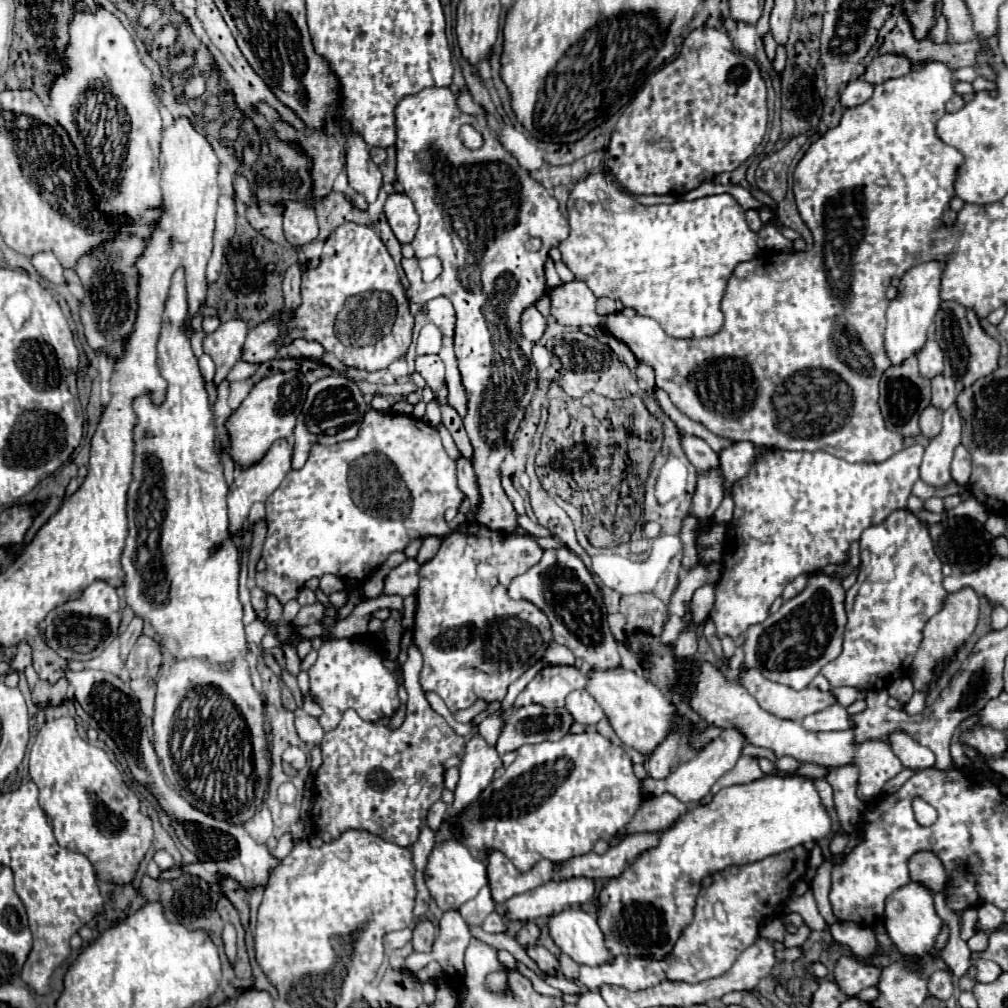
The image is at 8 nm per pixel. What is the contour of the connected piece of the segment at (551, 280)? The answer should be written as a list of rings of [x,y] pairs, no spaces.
[[[550,257],[547,259],[547,263],[545,263],[545,277],[546,284],[549,285],[549,287],[563,283],[563,281],[559,279],[559,275],[555,273],[554,261]]]

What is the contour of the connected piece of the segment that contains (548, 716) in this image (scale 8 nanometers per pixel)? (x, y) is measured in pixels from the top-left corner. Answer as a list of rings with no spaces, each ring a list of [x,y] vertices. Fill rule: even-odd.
[[[541,705],[511,707],[501,711],[499,719],[503,727],[495,749],[501,757],[527,743],[559,741],[573,725],[573,719],[565,709],[545,709]]]

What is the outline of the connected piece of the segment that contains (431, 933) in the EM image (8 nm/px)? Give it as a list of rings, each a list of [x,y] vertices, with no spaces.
[[[419,921],[417,927],[413,929],[413,947],[415,951],[425,951],[429,953],[435,943],[435,929],[429,921]]]

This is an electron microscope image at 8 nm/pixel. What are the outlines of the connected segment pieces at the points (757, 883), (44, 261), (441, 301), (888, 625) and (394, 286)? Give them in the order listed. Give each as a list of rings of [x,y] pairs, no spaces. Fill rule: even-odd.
[[[803,847],[787,849],[785,853],[765,857],[761,861],[749,865],[733,865],[723,869],[721,873],[713,875],[711,887],[701,889],[695,917],[691,925],[679,937],[673,953],[665,957],[665,961],[645,961],[641,957],[617,957],[615,961],[603,965],[581,965],[579,981],[587,989],[597,989],[603,983],[619,985],[629,991],[639,991],[657,985],[663,979],[669,981],[685,981],[685,983],[699,983],[705,979],[719,977],[731,969],[735,959],[753,943],[757,941],[757,933],[761,923],[767,917],[781,913],[783,901],[791,893],[791,885],[803,877],[807,867],[809,853]],[[795,859],[801,859],[801,873],[795,867]]]
[[[37,253],[31,259],[31,263],[39,271],[39,275],[45,277],[49,283],[53,283],[53,285],[67,285],[65,277],[63,277],[63,267],[57,261],[57,257],[53,257],[53,253]]]
[[[437,297],[427,303],[427,317],[435,323],[445,337],[453,337],[455,329],[455,309],[447,297]]]
[[[893,511],[881,525],[865,529],[859,545],[859,575],[845,597],[849,623],[843,637],[843,651],[821,669],[821,675],[837,687],[847,685],[859,691],[877,691],[909,675],[911,661],[921,643],[923,625],[945,607],[949,593],[943,589],[941,561],[935,555],[927,527],[911,511]],[[877,559],[891,559],[891,565],[877,569]]]
[[[357,223],[339,225],[325,241],[321,265],[303,273],[301,297],[299,309],[285,325],[269,319],[265,325],[249,329],[241,349],[241,361],[257,365],[275,359],[279,357],[279,347],[291,343],[295,337],[319,341],[325,351],[335,353],[339,361],[367,371],[385,369],[407,353],[413,315],[397,267],[371,227]]]

